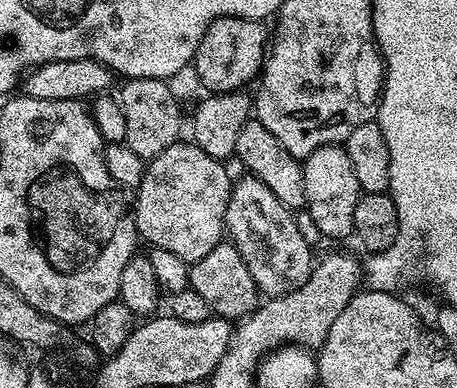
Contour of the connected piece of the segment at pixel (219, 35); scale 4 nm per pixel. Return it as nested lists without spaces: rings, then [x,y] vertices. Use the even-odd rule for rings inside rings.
[[[224,16],[207,26],[191,65],[192,71],[197,71],[206,93],[239,92],[246,87],[244,84],[252,85],[258,79],[267,56],[265,26],[262,21],[238,16]]]

